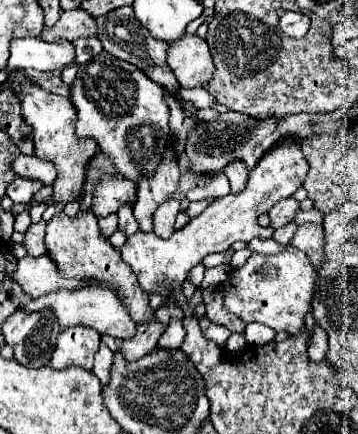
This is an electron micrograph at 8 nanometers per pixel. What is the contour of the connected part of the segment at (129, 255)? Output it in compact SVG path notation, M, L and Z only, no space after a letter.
M293 136L277 142L271 150L263 154L263 158L249 170L249 178L245 190L239 194L227 194L223 198L215 198L197 218L189 220L189 224L175 232L169 240L159 238L153 232L135 232L127 238L125 246L121 248L123 260L135 272L141 288L147 294L159 294L167 298L175 286L187 278L187 272L201 264L201 260L211 252L225 252L233 242L243 240L249 242L255 237L271 238L274 230L270 227L261 227L255 220L269 212L273 204L283 198L293 196L293 192L303 184L307 174L307 160L303 158L299 144Z

